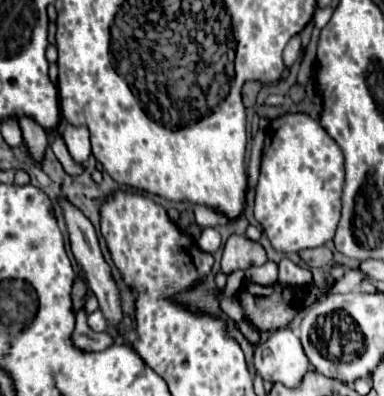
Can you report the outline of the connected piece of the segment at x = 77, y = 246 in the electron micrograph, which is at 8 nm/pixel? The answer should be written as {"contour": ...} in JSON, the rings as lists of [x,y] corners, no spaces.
{"contour":[[[58,197],[56,199],[56,205],[60,209],[60,215],[66,223],[66,229],[68,229],[68,237],[70,237],[70,247],[72,247],[72,253],[76,257],[76,263],[88,283],[88,287],[94,291],[94,295],[98,297],[100,301],[100,311],[104,313],[104,317],[112,323],[112,325],[118,325],[120,319],[122,319],[122,311],[120,311],[120,297],[118,297],[118,287],[116,283],[112,281],[112,275],[110,275],[110,267],[106,265],[104,257],[102,257],[102,251],[98,247],[98,239],[96,239],[96,231],[90,223],[90,219],[76,207],[72,205],[66,197]]]}

